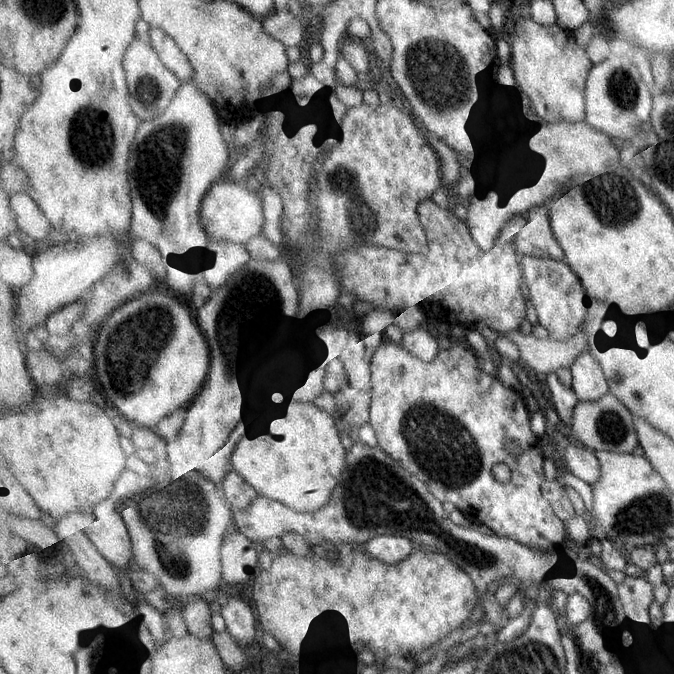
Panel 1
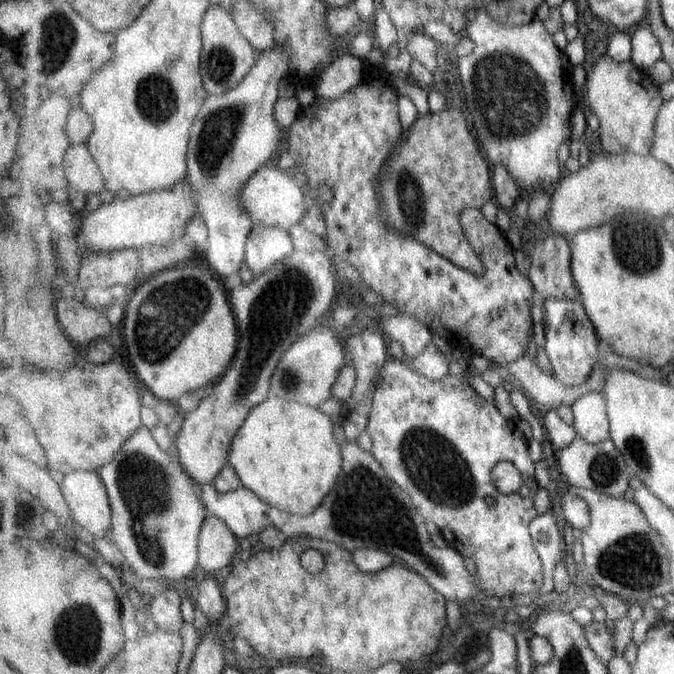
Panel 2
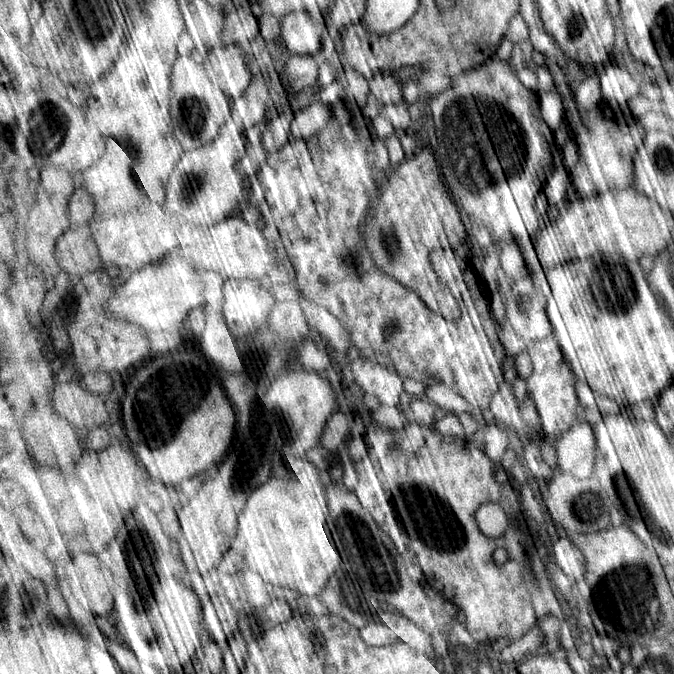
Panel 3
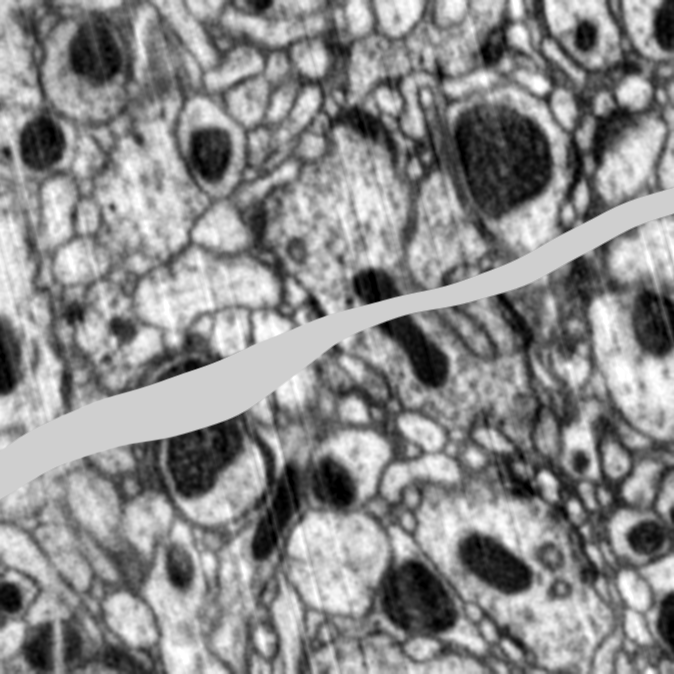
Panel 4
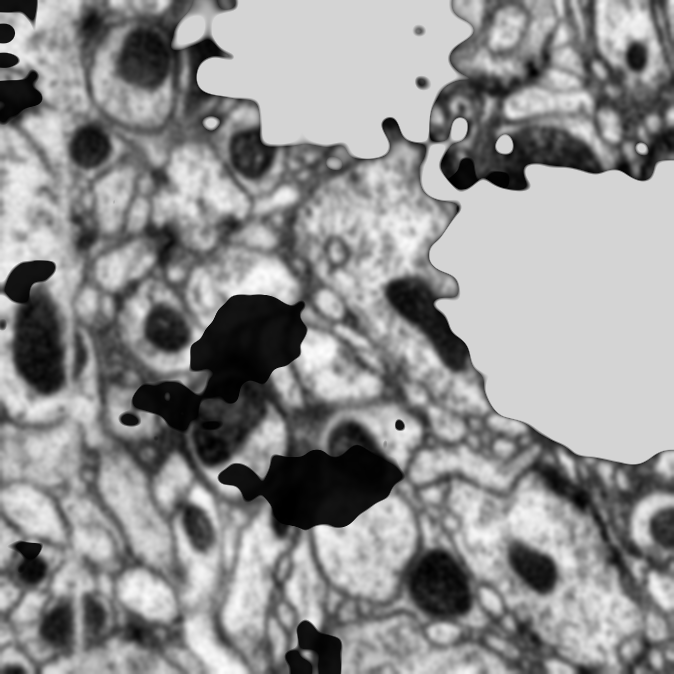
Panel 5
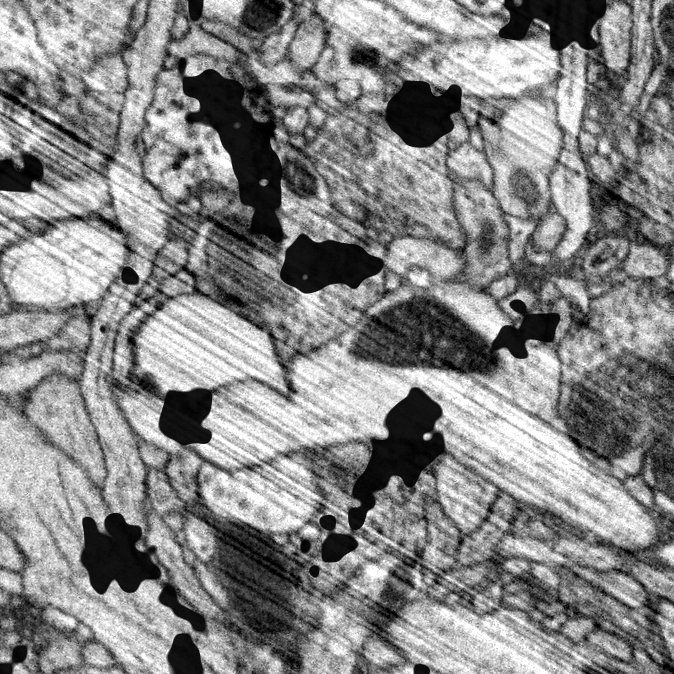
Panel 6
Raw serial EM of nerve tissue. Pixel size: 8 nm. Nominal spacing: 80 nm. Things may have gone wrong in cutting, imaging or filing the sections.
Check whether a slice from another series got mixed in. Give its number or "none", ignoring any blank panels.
6

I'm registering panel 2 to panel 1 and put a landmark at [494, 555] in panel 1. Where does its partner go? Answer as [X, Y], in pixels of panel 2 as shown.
[470, 581]

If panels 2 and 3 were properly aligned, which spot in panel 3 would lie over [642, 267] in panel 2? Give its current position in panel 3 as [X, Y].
[618, 303]

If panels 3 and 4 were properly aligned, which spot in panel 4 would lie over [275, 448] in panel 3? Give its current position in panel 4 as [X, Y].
[310, 481]

